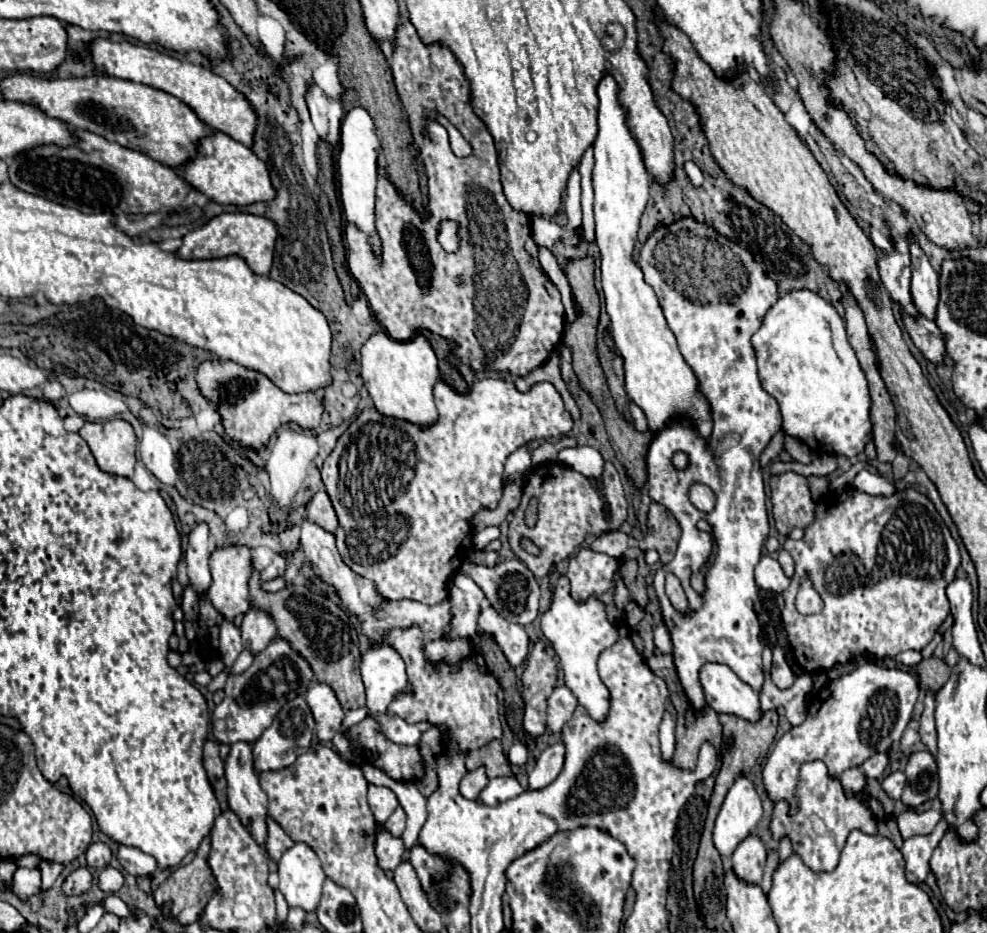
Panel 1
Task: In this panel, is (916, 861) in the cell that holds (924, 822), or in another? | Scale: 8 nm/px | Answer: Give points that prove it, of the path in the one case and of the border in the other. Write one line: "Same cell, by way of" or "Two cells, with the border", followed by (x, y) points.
Two cells, with the border (904, 840), (919, 835), (930, 835), (935, 830), (935, 827), (939, 824), (939, 821), (942, 818)

